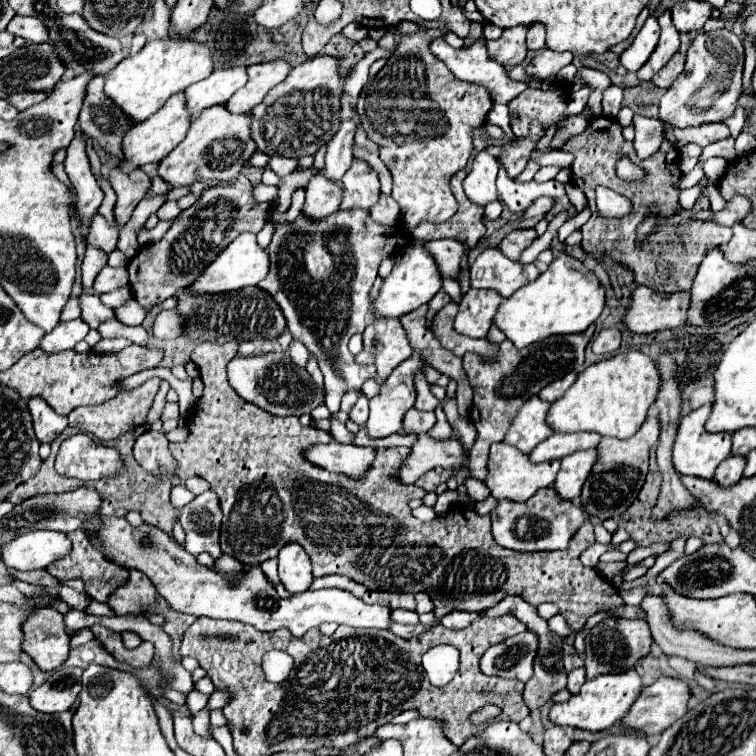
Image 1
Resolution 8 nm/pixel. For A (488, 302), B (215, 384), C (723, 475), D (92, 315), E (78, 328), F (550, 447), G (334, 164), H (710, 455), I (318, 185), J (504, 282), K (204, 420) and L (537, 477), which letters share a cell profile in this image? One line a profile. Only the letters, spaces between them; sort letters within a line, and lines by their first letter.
A
B K
C
D
E
F
G
H
I
J
L

